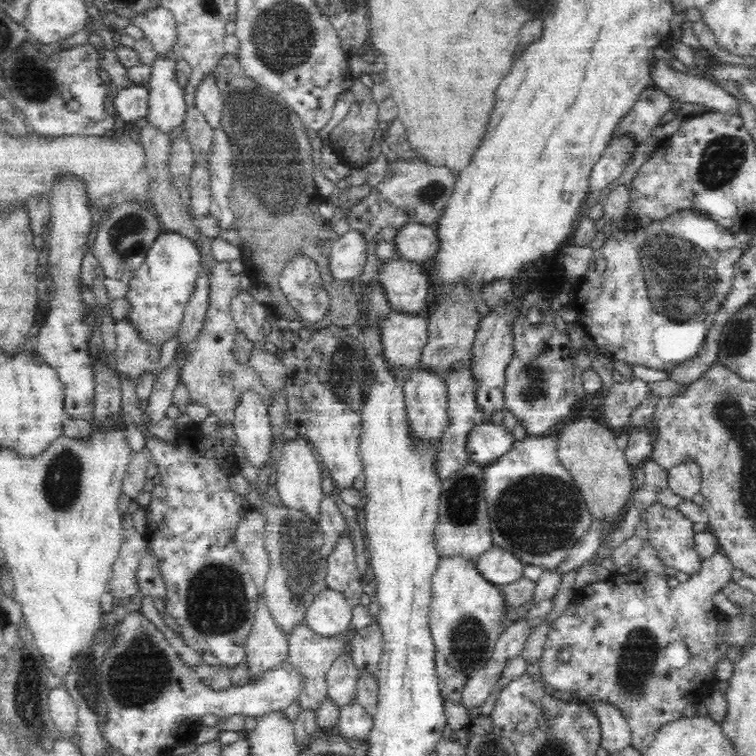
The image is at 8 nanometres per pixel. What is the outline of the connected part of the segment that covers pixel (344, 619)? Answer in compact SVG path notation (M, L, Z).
M330 588L320 592L306 612L305 624L314 636L327 638L350 626L350 605L344 596Z

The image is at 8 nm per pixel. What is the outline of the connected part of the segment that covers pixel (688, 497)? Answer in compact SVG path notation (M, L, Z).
M693 464L670 468L667 471L667 485L679 504L690 504L699 493L699 472Z

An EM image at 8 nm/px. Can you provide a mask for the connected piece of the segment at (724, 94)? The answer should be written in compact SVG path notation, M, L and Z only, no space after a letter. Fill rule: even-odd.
M664 60L655 66L653 74L654 82L658 83L671 98L676 98L681 103L704 104L708 111L724 116L742 114L741 101L716 82L692 75L687 76L681 71L672 69Z

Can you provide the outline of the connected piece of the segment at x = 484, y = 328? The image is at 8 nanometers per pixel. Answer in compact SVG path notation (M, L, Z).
M505 310L498 314L487 314L478 324L473 340L469 375L473 384L474 404L482 414L482 423L492 423L492 416L501 411L502 369L509 359L510 335L505 324Z

